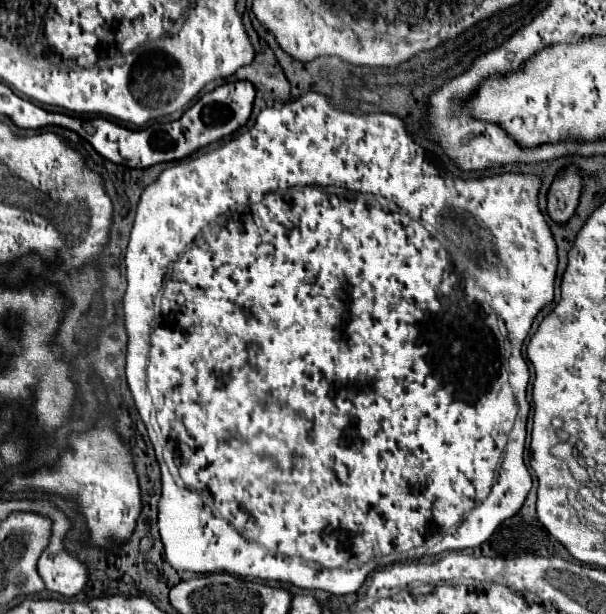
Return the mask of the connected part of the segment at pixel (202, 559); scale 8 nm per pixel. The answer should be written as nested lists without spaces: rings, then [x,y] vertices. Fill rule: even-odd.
[[[304,93],[302,97],[286,103],[286,105],[280,105],[280,107],[268,107],[264,111],[260,111],[260,115],[256,117],[256,123],[254,127],[250,127],[248,131],[240,133],[238,137],[234,137],[232,141],[228,141],[226,145],[210,151],[210,153],[204,153],[196,159],[190,159],[190,161],[180,161],[168,169],[164,169],[158,177],[158,181],[154,181],[152,185],[148,185],[140,197],[140,203],[138,203],[138,209],[136,209],[136,219],[134,219],[134,227],[132,227],[132,235],[130,235],[130,243],[128,243],[128,249],[126,249],[126,281],[128,281],[128,289],[126,289],[126,295],[124,295],[124,319],[126,319],[126,331],[128,331],[128,355],[126,355],[126,377],[128,377],[128,387],[132,391],[132,397],[136,401],[136,407],[138,407],[138,413],[148,429],[148,435],[150,435],[150,441],[154,445],[154,451],[156,451],[156,459],[160,463],[161,472],[161,485],[162,485],[162,497],[160,497],[160,507],[158,507],[158,527],[160,527],[160,537],[162,537],[162,543],[164,543],[164,551],[166,551],[166,559],[168,563],[176,569],[176,571],[192,571],[192,573],[216,573],[216,571],[226,571],[226,573],[234,573],[234,575],[240,575],[240,577],[256,577],[256,579],[274,579],[274,581],[284,581],[284,583],[292,583],[296,587],[302,587],[302,589],[324,589],[324,591],[330,591],[334,595],[348,595],[348,593],[356,593],[364,579],[368,577],[368,573],[372,573],[376,567],[360,567],[360,565],[366,565],[366,561],[382,561],[380,557],[398,557],[398,555],[408,555],[410,551],[416,551],[418,547],[422,547],[432,535],[438,535],[438,533],[446,534],[444,539],[434,545],[432,549],[432,555],[436,553],[444,553],[444,551],[460,551],[460,549],[470,549],[470,547],[478,547],[482,545],[484,541],[490,539],[490,535],[496,531],[496,527],[504,521],[504,519],[510,519],[514,517],[530,487],[532,487],[532,477],[530,477],[530,471],[528,467],[524,465],[522,461],[522,451],[524,451],[524,439],[526,439],[526,417],[528,417],[528,411],[530,411],[530,405],[526,401],[526,385],[528,385],[528,365],[526,361],[522,359],[522,341],[528,337],[528,331],[536,319],[536,315],[552,301],[554,297],[554,277],[556,277],[556,267],[558,267],[558,257],[556,257],[556,243],[554,243],[554,237],[550,233],[550,227],[544,219],[544,215],[540,213],[538,209],[538,189],[540,189],[540,177],[534,177],[534,175],[516,175],[516,173],[504,173],[504,175],[494,175],[494,177],[480,177],[480,179],[458,179],[454,177],[452,173],[446,173],[444,169],[440,169],[438,165],[432,165],[428,161],[428,153],[424,151],[424,147],[420,147],[418,143],[414,143],[410,139],[410,135],[406,133],[404,129],[404,123],[402,119],[394,117],[394,115],[388,115],[388,113],[370,113],[370,115],[354,115],[354,113],[342,113],[338,109],[334,109],[330,105],[330,101],[324,97],[324,95],[318,95],[318,93]],[[375,195],[380,195],[380,203],[375,201]],[[464,259],[470,260],[469,271],[470,277],[473,279],[475,285],[471,292],[464,290],[462,285],[462,279],[454,273],[454,269],[459,269],[461,262]],[[498,267],[504,267],[504,277],[500,275]],[[164,283],[164,297],[160,301],[160,319],[156,323],[152,323],[156,329],[164,327],[164,329],[170,329],[170,331],[156,331],[152,329],[152,335],[150,335],[150,305],[154,305],[154,297],[158,295],[160,287]],[[491,325],[505,325],[507,331],[507,338],[512,343],[512,352],[510,355],[510,371],[504,363],[504,357],[500,353],[500,347],[496,343],[496,337],[494,337],[494,331],[491,329]],[[478,355],[486,355],[486,361],[482,357],[482,371],[484,375],[480,375],[480,379],[472,381],[474,377],[474,363],[478,363]]]

